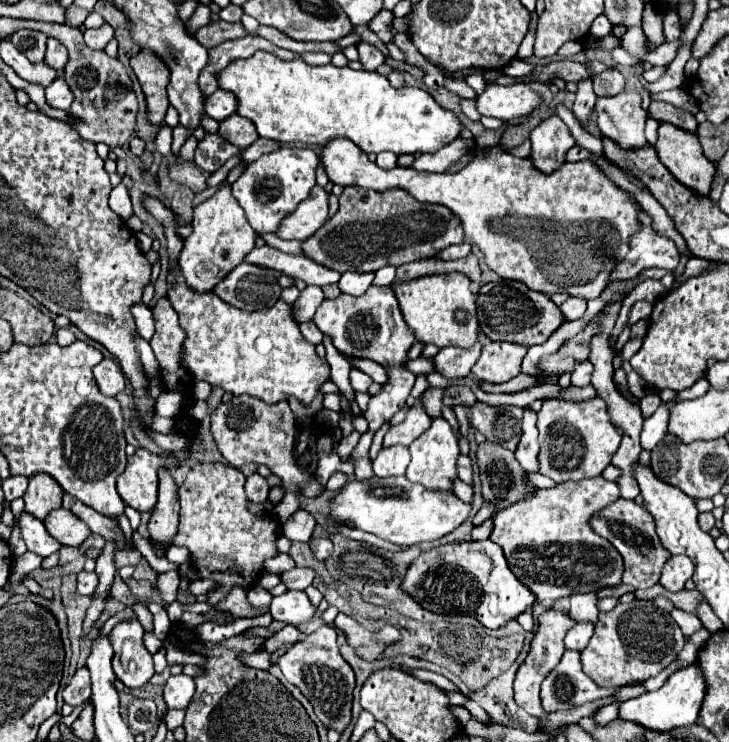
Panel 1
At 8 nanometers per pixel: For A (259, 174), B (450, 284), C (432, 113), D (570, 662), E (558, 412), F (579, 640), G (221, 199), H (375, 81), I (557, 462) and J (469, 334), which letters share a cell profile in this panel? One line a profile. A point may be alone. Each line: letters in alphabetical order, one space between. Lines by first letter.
A
B J
C H
D
E I
F
G

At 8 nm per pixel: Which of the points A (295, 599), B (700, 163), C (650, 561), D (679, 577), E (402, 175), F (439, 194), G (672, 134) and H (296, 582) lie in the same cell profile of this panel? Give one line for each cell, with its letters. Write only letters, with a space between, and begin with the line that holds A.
A
B G
C
D
E F
H

